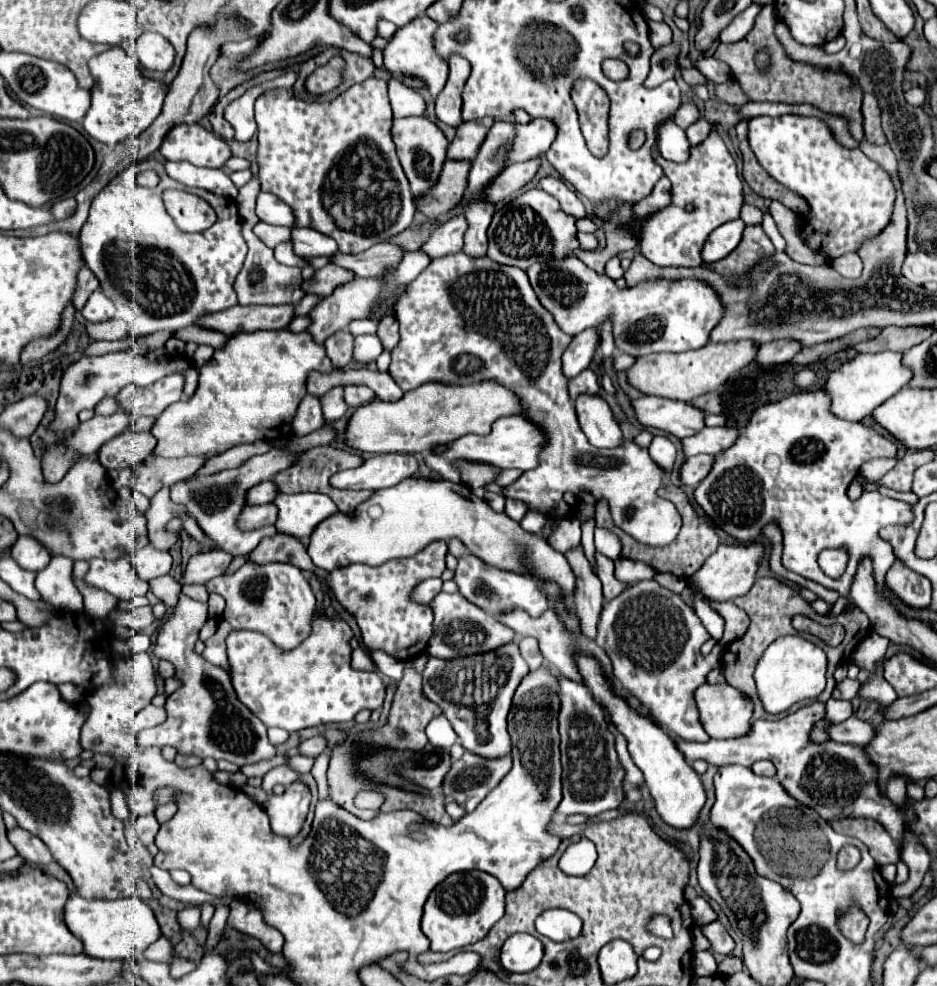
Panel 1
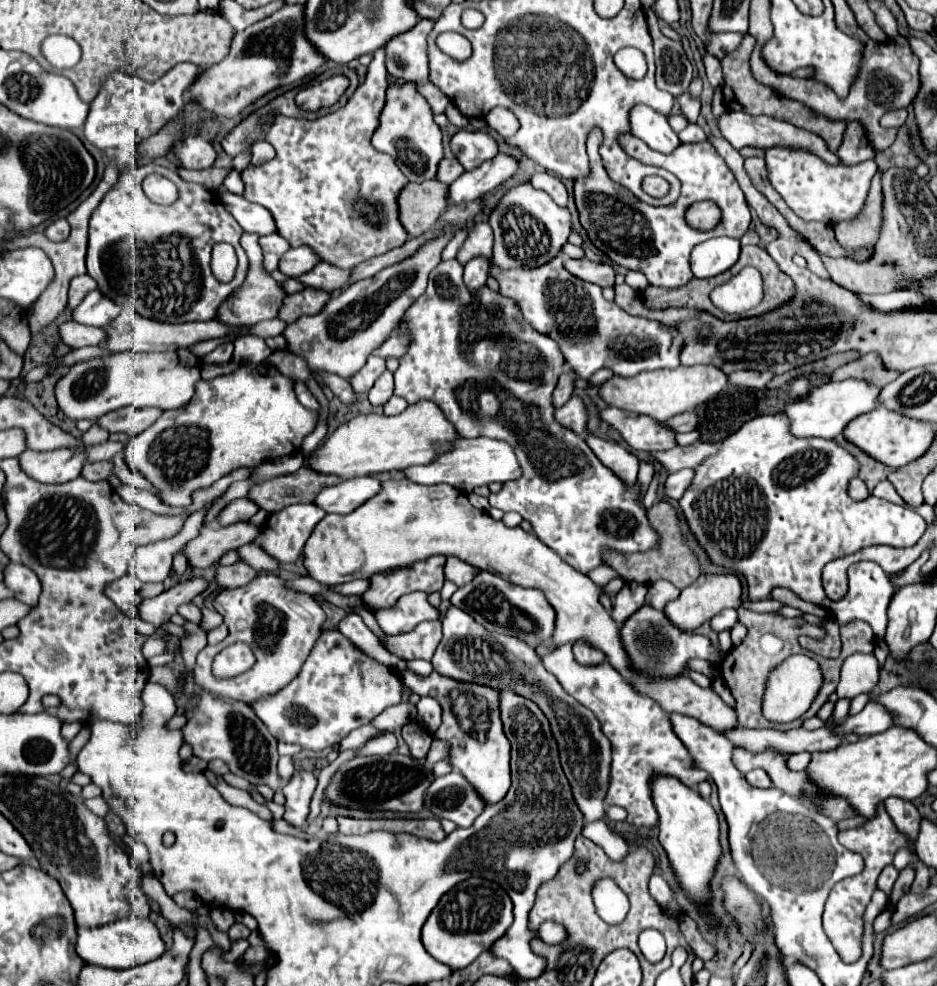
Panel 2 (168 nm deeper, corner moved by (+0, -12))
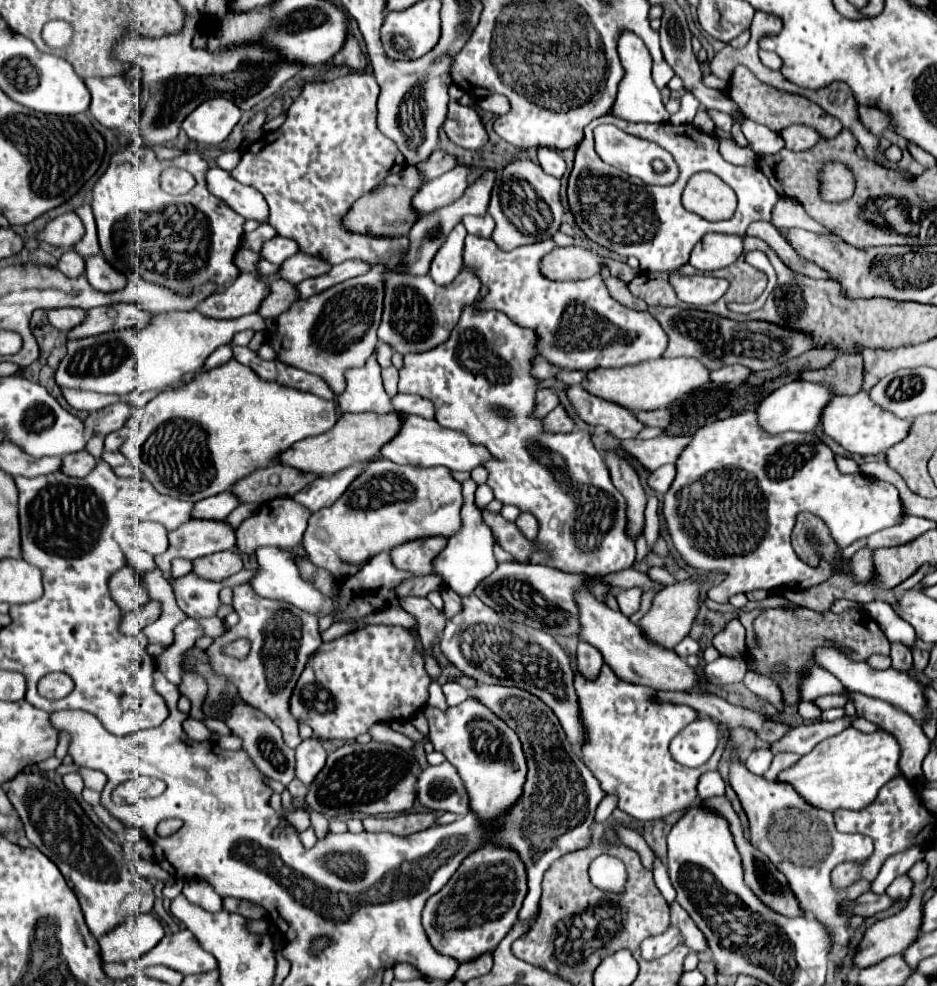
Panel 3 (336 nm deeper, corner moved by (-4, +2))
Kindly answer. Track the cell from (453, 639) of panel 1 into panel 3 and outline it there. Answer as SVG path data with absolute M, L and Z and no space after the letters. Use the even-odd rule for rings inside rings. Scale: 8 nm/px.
M466 595L462 597L462 611L450 617L442 631L440 651L454 667L478 683L510 685L534 693L554 711L572 747L580 749L584 745L586 727L580 717L574 673L566 653L552 635L526 625L510 623L484 605L478 597Z

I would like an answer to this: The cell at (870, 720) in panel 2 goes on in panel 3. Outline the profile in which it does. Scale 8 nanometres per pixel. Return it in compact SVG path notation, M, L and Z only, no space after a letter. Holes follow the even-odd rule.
M844 715L840 719L834 721L814 721L808 725L800 725L800 727L792 727L788 735L782 737L782 741L778 741L776 745L772 745L772 753L778 751L792 751L798 755L806 755L814 749L814 745L818 745L820 741L842 733L846 727L852 725L852 721L856 719L856 715Z

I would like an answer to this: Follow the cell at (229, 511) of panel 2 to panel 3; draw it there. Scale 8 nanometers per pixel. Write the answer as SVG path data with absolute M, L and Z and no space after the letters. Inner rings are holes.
M226 489L214 497L198 501L194 505L194 517L198 517L198 519L226 519L238 505L240 505L240 499L230 489Z

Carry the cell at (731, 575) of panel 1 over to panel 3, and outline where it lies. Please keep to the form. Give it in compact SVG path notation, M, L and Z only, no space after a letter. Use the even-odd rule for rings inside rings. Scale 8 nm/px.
M696 577L676 581L674 585L666 585L662 591L658 591L650 611L640 619L646 637L664 647L674 647L678 641L682 641L690 633L690 627L700 611L700 591L702 591L702 581Z

